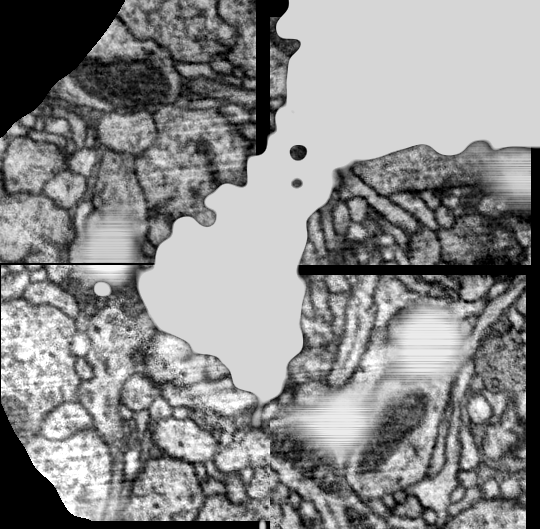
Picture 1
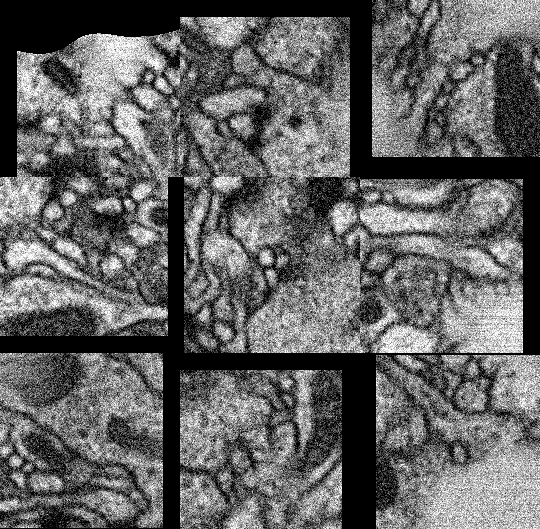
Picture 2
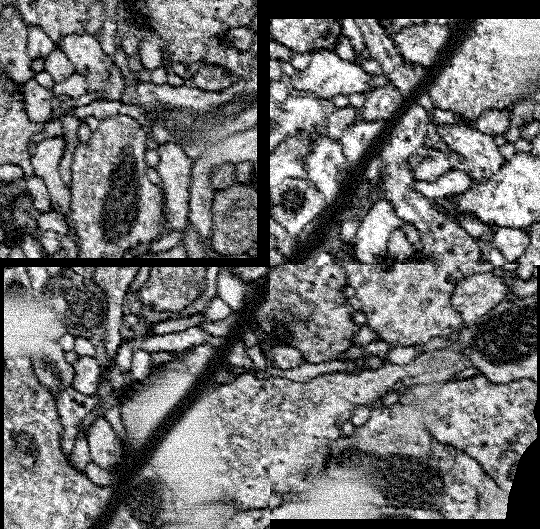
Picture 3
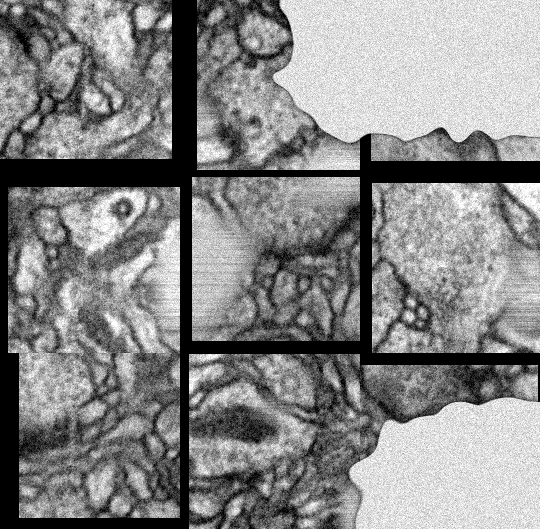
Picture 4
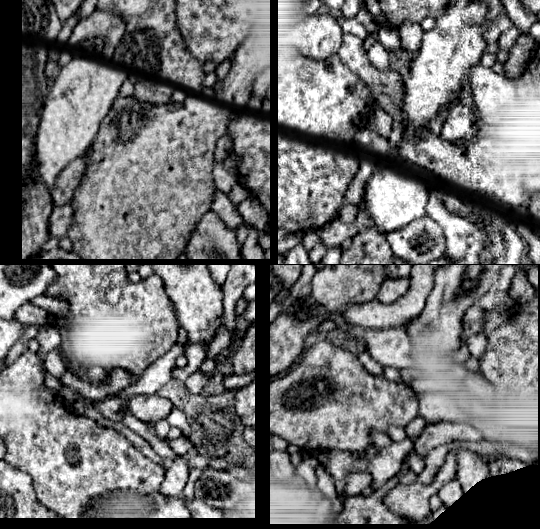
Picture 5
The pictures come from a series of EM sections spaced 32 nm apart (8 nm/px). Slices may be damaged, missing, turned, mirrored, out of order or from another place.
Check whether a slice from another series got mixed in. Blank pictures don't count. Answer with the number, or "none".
none

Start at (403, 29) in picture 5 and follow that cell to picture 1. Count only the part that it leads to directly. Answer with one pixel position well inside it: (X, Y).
(67, 188)

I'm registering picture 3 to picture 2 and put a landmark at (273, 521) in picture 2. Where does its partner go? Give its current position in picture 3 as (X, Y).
(314, 108)

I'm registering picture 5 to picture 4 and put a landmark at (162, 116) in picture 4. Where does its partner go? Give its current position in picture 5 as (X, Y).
(387, 143)

